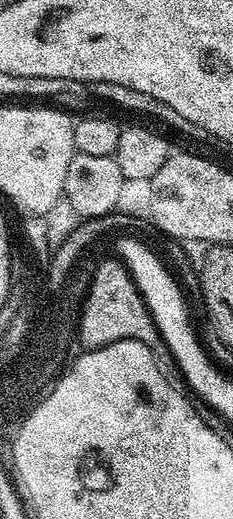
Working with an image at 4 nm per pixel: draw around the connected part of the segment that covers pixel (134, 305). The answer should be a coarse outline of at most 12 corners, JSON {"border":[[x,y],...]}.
{"border":[[120,258],[96,264],[80,311],[85,351],[121,335],[169,346]]}

